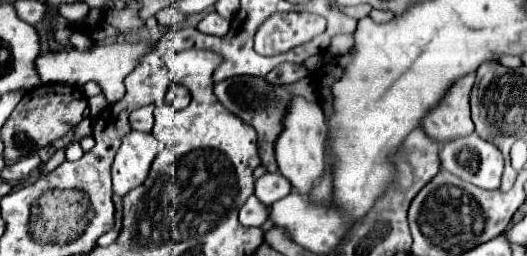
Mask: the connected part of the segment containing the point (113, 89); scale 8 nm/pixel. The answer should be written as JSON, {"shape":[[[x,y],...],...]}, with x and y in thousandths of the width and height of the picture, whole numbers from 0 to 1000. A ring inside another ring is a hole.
{"shape":[[[233,164],[233,172],[211,172],[211,180],[184,180],[169,203],[154,203],[139,188],[131,203],[120,195],[120,203],[101,203],[101,211],[82,211],[70,227],[66,258],[82,320],[116,320],[116,328],[131,320],[146,336],[157,336],[169,313],[184,320],[195,344],[203,414],[211,414],[214,398],[230,391],[230,367],[237,367],[233,305],[256,266],[260,227],[279,211],[287,188],[290,180],[279,164]]]}

